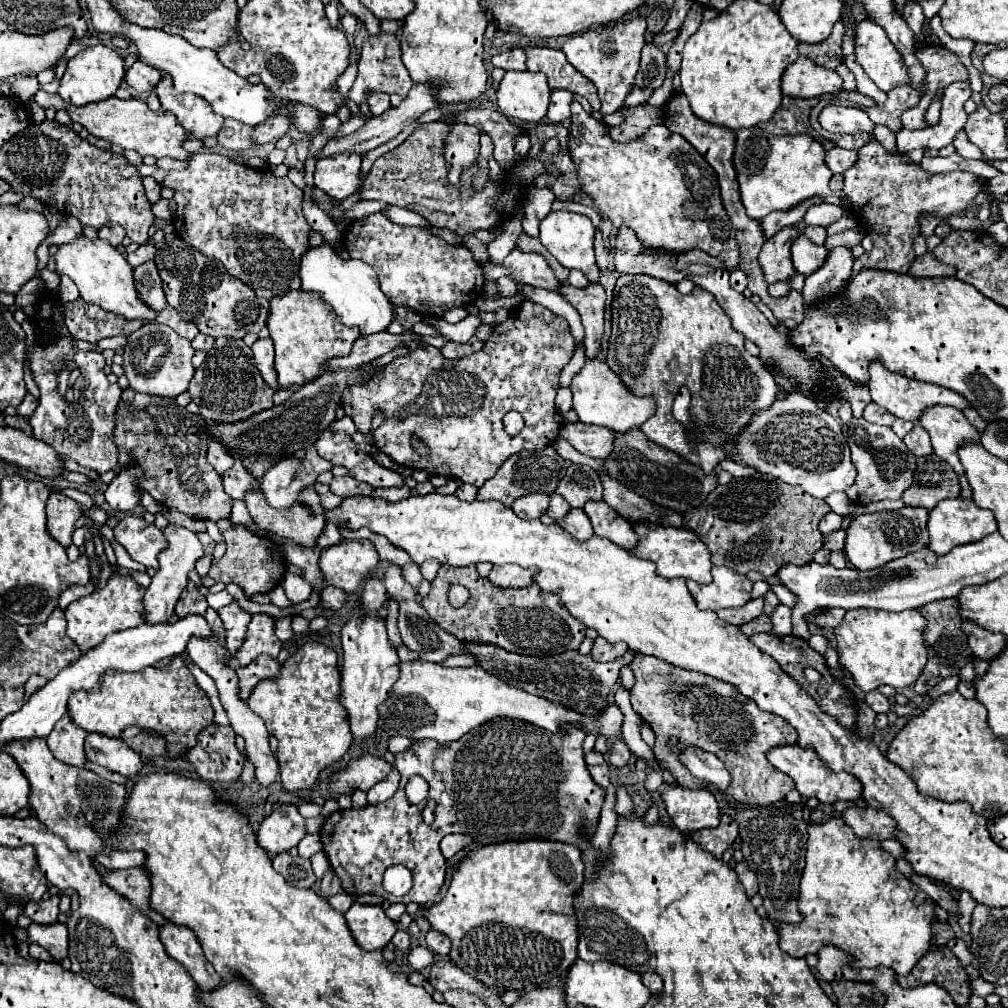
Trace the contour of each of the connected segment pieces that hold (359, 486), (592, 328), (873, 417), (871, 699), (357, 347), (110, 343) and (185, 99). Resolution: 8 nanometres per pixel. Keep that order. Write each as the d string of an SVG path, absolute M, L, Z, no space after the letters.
M344 476L344 478L334 478L330 482L330 490L338 496L370 496L374 492L374 488L370 488L370 484L364 484L352 476Z
M590 282L586 288L574 288L574 286L560 286L558 294L566 298L580 314L582 326L586 330L584 346L586 356L596 358L600 352L600 338L604 330L604 302L606 292L600 282Z
M870 402L870 404L866 406L866 410L864 410L864 418L866 418L868 422L874 422L874 424L892 426L892 422L894 422L896 416L894 416L892 412L886 412L886 408L882 408L882 406Z
M874 690L874 692L870 692L870 694L866 694L866 700L864 700L874 712L882 712L882 714L888 714L890 710L892 710L892 704L890 704L890 700L886 698L886 696L882 696L878 690Z
M412 330L402 332L402 334L388 334L388 332L378 332L378 334L370 334L370 336L360 336L354 342L354 348L350 352L350 356L338 358L338 360L330 360L330 368L346 368L346 366L360 366L366 362L372 362L400 346L414 346L416 342L420 342L420 334L414 334Z
M114 336L114 338L104 338L104 340L100 340L100 342L96 344L96 348L98 348L98 350L106 350L106 348L116 350L116 348L122 348L124 344L126 344L126 338L124 338L124 336Z
M164 74L158 82L156 94L160 98L162 108L170 110L176 116L176 120L182 124L190 138L204 140L208 136L216 136L222 128L224 118L214 114L212 106L204 98L198 98L196 94L176 92L168 74Z

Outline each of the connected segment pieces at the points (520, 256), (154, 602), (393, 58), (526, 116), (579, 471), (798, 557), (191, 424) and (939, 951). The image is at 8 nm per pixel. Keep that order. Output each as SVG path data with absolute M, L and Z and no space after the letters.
M518 246L504 258L504 266L496 264L484 264L484 276L486 280L496 280L500 276L510 274L512 278L518 278L524 284L536 286L536 288L546 288L546 290L556 290L560 282L556 280L552 268L544 260L544 256L536 252L522 252Z
M168 526L164 530L164 538L168 540L168 546L158 554L160 568L152 576L152 584L146 588L144 594L144 608L146 608L146 618L150 624L166 622L174 614L174 606L178 602L178 596L188 584L188 572L194 570L194 562L204 554L204 548L196 536L196 532L182 528L182 526Z
M380 34L380 36L366 38L360 60L358 60L358 76L348 92L348 98L356 104L366 104L366 100L372 92L388 92L388 94L398 92L398 94L406 96L406 92L410 88L412 88L412 80L410 80L410 74L406 72L406 66L402 66L398 38L392 34Z
M508 70L498 88L498 108L504 116L524 120L524 122L540 122L550 104L550 86L546 74L542 72L516 72Z
M570 464L556 492L564 496L570 502L570 506L582 508L586 500L602 500L602 482L590 466Z
M754 474L750 478L734 478L726 486L716 486L698 508L692 508L684 514L684 528L694 530L700 536L700 540L708 546L708 550L712 552L714 566L728 566L738 574L748 574L756 570L770 578L788 564L802 566L812 562L816 550L824 546L818 522L828 512L830 506L824 500L806 494L802 488L790 486L772 476Z
M124 390L122 400L118 404L116 412L116 428L114 428L114 442L120 448L120 464L118 466L130 466L140 464L146 472L146 478L140 482L140 486L150 492L150 496L168 506L174 508L190 518L198 520L220 520L230 518L234 500L224 492L222 478L210 468L206 460L208 450L208 424L202 420L200 414L190 414L186 408L180 408L174 398L164 396L150 396L150 394L138 394L134 390Z
M942 946L942 948L932 948L914 968L908 976L898 976L898 982L903 988L915 988L928 982L936 982L938 986L946 988L956 1004L968 1006L970 1000L970 978L956 958L956 954Z

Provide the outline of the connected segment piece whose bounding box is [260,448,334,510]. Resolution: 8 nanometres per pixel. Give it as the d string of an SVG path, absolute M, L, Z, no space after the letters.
M314 448L306 450L304 466L300 468L298 460L282 460L276 468L270 468L266 476L260 480L260 490L264 492L268 504L276 510L290 510L300 496L302 488L308 488L316 482L318 474L332 470L334 464L322 456Z

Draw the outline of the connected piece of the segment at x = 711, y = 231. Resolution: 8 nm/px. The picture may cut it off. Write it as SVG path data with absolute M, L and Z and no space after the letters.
M576 102L576 104L572 106L572 116L570 116L570 118L572 118L572 126L570 126L570 138L572 138L572 140L570 140L568 146L570 146L572 160L574 160L574 164L576 164L576 168L578 168L578 178L580 178L582 190L592 198L596 210L598 210L604 218L612 220L616 228L626 226L626 228L634 230L638 242L640 242L642 246L646 246L646 248L662 248L662 250L668 252L668 254L684 254L684 252L688 252L688 250L698 248L698 250L708 252L710 256L716 256L716 258L724 260L724 264L726 264L728 270L738 268L738 264L740 264L740 252L738 252L738 244L736 244L736 240L734 240L734 228L732 228L732 224L730 224L730 218L728 218L726 208L724 208L722 198L720 198L720 186L718 186L718 180L716 180L716 172L714 172L712 166L694 150L694 146L690 146L682 136L672 134L664 124L652 126L642 138L638 138L638 140L634 140L634 142L618 144L618 142L614 142L614 140L608 136L608 132L606 132L604 128L600 128L600 120L596 120L592 114L588 114L588 112L582 108L580 102Z

